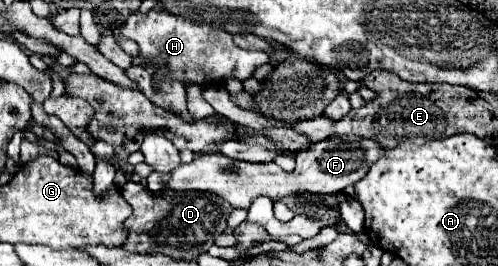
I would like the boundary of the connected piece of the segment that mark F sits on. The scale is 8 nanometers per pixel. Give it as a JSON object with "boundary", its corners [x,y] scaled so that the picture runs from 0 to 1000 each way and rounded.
{"boundary":[[[687,508],[687,515],[663,515],[655,530],[631,538],[627,560],[602,568],[594,583],[594,643],[574,650],[554,613],[494,613],[494,605],[470,605],[454,583],[394,583],[386,613],[361,620],[345,643],[345,665],[333,703],[345,703],[349,718],[422,718],[438,741],[454,748],[466,778],[498,786],[502,763],[534,733],[546,756],[578,733],[594,733],[606,718],[622,718],[631,733],[675,733],[691,718],[695,703],[723,680],[743,628],[767,598],[771,553],[763,553],[755,530],[735,530],[719,508]]]}

